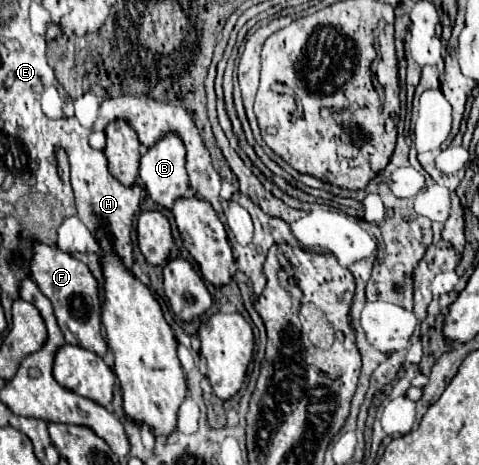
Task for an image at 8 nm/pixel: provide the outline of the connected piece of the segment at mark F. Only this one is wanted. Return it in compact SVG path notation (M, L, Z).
M33 243L31 257L31 279L37 283L39 291L53 303L55 319L65 335L65 341L71 345L85 347L99 357L105 357L107 343L101 335L101 301L97 291L97 281L89 273L87 265L77 261L73 255L61 251L59 247L51 247L45 243Z

